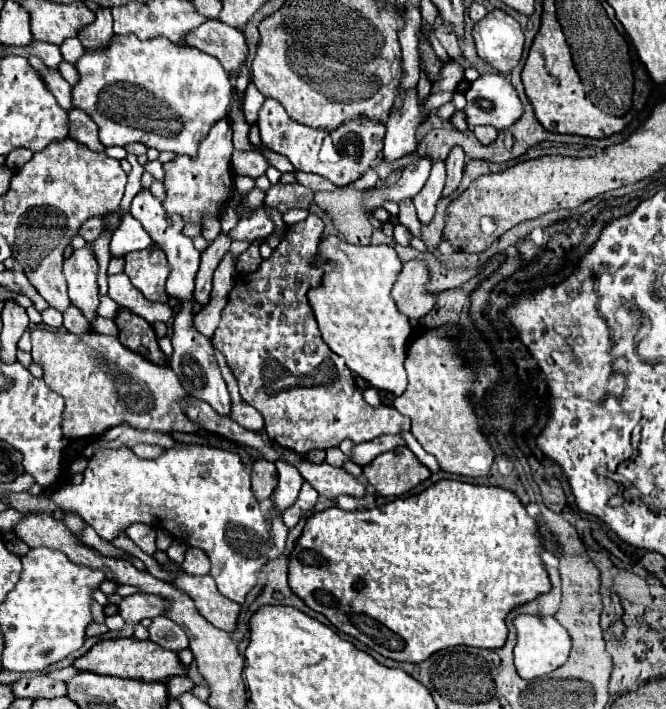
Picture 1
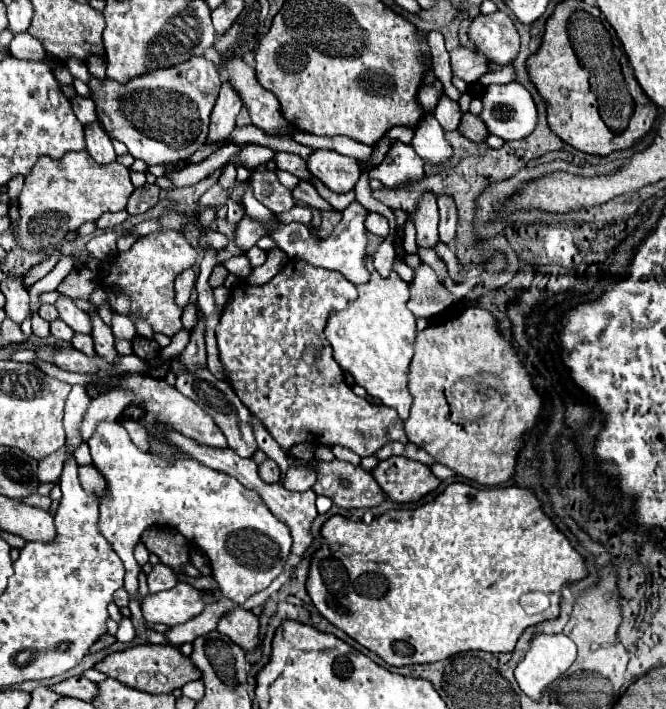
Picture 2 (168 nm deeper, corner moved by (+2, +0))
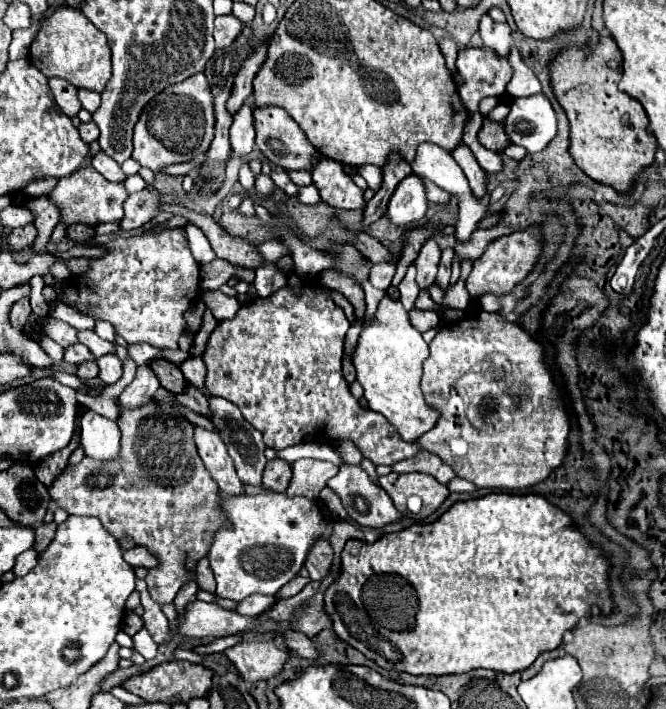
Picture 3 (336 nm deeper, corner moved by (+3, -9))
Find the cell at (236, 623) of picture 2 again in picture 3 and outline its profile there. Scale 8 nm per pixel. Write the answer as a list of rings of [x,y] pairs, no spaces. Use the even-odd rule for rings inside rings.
[[[240,641],[238,645],[226,649],[224,655],[250,683],[274,677],[288,659],[286,651],[278,649],[274,643],[268,641]]]

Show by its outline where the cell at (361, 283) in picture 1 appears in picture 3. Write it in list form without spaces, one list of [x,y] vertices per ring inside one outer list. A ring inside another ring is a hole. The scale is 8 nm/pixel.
[[[384,295],[378,303],[378,311],[374,313],[374,319],[364,325],[364,329],[358,337],[358,343],[352,351],[352,365],[356,369],[356,381],[364,389],[364,397],[368,401],[368,407],[372,411],[382,413],[396,427],[400,437],[408,443],[414,443],[422,433],[426,433],[430,427],[434,427],[434,423],[438,419],[438,413],[426,405],[422,391],[420,391],[422,363],[426,361],[426,357],[428,357],[428,345],[422,339],[422,335],[412,327],[410,319],[408,319],[408,311],[402,307],[400,301]]]

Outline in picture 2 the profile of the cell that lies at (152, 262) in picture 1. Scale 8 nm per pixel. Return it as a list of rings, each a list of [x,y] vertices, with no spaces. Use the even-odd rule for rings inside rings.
[[[161,230],[141,236],[131,250],[117,252],[115,256],[103,260],[97,272],[99,288],[121,288],[131,298],[129,318],[143,318],[153,326],[153,332],[175,336],[181,330],[181,308],[175,304],[175,278],[191,268],[197,260],[197,250],[187,242],[183,234],[173,230]]]

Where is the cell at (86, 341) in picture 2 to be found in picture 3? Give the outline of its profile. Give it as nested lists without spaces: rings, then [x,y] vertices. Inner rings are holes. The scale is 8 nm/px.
[[[90,361],[90,363],[80,363],[78,365],[78,373],[76,373],[78,377],[82,377],[82,379],[92,379],[92,377],[96,377],[98,375],[98,365],[96,365],[96,361]]]

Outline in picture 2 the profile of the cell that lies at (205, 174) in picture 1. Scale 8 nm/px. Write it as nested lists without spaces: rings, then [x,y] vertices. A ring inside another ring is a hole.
[[[225,82],[221,86],[217,104],[211,114],[211,126],[209,126],[209,138],[207,138],[209,144],[219,142],[231,134],[231,130],[235,128],[235,118],[241,108],[243,108],[243,100],[239,92],[235,92],[235,88],[229,82]]]

